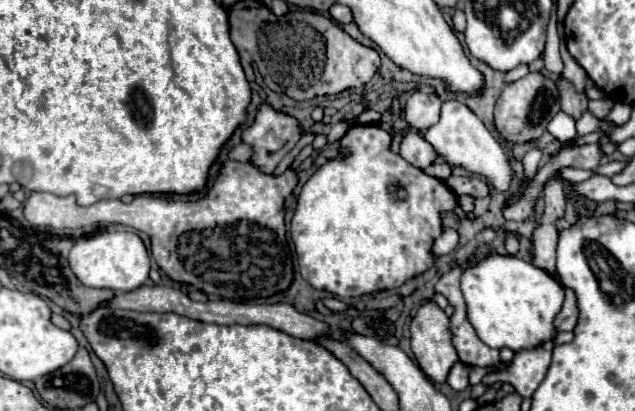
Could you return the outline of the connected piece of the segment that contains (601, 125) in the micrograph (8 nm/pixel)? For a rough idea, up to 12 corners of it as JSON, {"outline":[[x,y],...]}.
{"outline":[[590,112],[576,122],[576,138],[594,132],[606,130],[612,132],[614,126],[598,120]]}

